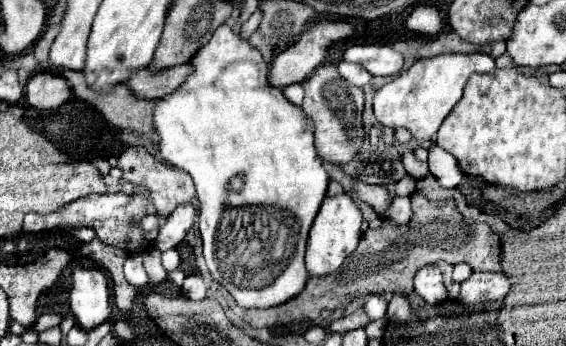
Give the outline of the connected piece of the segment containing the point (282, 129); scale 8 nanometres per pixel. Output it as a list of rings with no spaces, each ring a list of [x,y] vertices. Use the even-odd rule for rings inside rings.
[[[222,24],[216,32],[214,38],[192,58],[190,62],[194,66],[194,72],[188,76],[188,80],[170,96],[160,98],[156,108],[154,108],[154,126],[160,134],[160,152],[162,158],[176,166],[186,170],[196,184],[198,190],[198,202],[200,202],[200,234],[202,234],[202,244],[204,244],[204,260],[208,264],[208,270],[212,274],[212,278],[216,282],[220,282],[230,294],[232,298],[242,306],[242,308],[272,308],[272,306],[280,306],[286,304],[288,300],[292,300],[296,294],[300,294],[308,282],[308,272],[304,266],[304,250],[306,250],[306,240],[308,240],[308,230],[320,210],[322,200],[326,198],[326,190],[328,190],[328,174],[322,166],[320,156],[316,154],[314,148],[314,128],[310,126],[310,120],[306,118],[306,114],[302,114],[302,108],[290,104],[280,88],[272,88],[268,84],[268,64],[262,60],[262,54],[258,48],[254,48],[252,44],[248,44],[246,40],[242,40],[236,32],[232,32],[232,28],[228,24]],[[250,210],[258,210],[258,218],[252,218]]]

